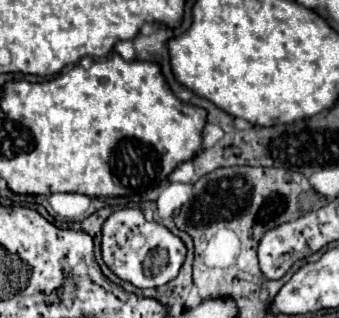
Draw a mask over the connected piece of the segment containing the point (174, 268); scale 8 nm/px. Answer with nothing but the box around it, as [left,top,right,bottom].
[102,208,186,288]

